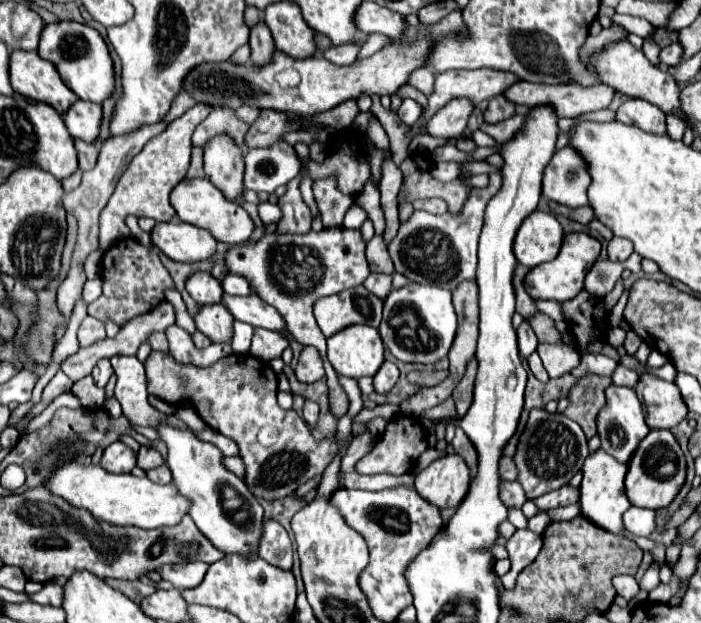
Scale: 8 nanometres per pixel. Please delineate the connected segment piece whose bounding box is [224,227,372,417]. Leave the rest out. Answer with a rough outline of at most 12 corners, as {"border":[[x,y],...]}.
{"border":[[360,229],[268,233],[224,255],[324,357],[332,411],[348,397],[312,305],[372,271]]}

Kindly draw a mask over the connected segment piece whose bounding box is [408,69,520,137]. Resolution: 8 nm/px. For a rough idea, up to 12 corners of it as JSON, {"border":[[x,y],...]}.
{"border":[[496,69],[438,73],[424,115],[408,137],[452,99],[478,105],[520,77]]}

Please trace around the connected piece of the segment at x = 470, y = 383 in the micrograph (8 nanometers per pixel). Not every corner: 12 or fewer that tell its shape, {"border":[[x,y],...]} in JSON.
{"border":[[476,357],[466,367],[466,373],[452,399],[456,401],[458,417],[468,411],[474,395]]}

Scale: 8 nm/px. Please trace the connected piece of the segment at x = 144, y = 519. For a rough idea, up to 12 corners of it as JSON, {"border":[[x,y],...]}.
{"border":[[80,461],[44,487],[98,521],[176,525],[188,501],[148,477]]}

